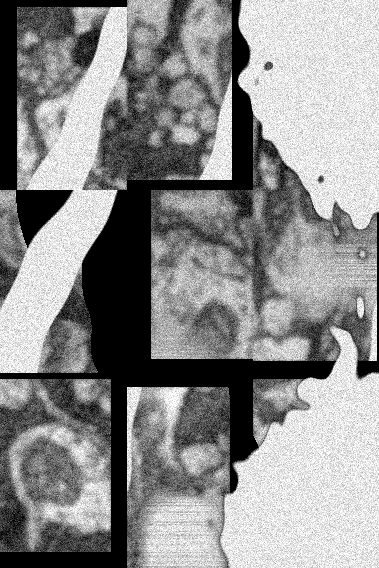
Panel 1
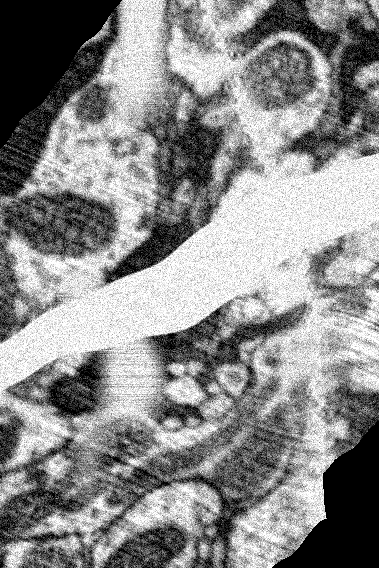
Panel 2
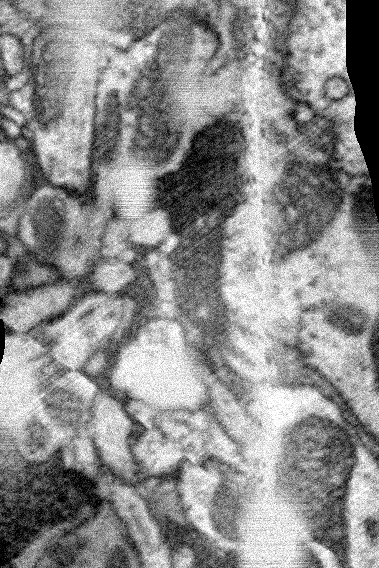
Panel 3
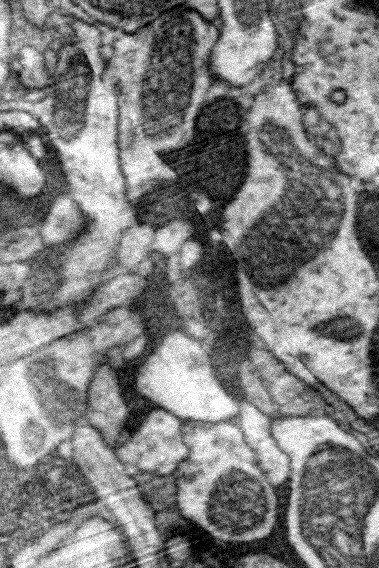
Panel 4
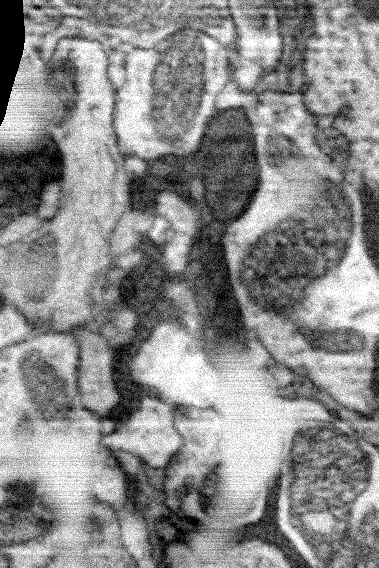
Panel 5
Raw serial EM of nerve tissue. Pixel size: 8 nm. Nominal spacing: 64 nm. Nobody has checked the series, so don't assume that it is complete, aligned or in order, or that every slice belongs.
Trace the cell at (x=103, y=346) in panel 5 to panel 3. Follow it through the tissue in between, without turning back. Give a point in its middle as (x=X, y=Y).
(x=110, y=427)

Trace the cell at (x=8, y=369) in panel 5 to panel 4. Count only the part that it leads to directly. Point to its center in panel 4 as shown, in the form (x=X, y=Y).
(x=35, y=401)

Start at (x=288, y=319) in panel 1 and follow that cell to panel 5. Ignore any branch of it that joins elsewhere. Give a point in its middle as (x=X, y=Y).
(x=150, y=434)

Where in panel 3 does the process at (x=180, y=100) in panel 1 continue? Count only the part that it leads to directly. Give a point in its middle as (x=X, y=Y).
(x=110, y=276)

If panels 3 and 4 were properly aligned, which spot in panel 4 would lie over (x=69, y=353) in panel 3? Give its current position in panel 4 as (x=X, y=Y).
(x=90, y=361)

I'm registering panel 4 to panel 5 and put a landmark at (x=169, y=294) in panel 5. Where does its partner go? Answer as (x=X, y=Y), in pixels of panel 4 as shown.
(x=178, y=307)

